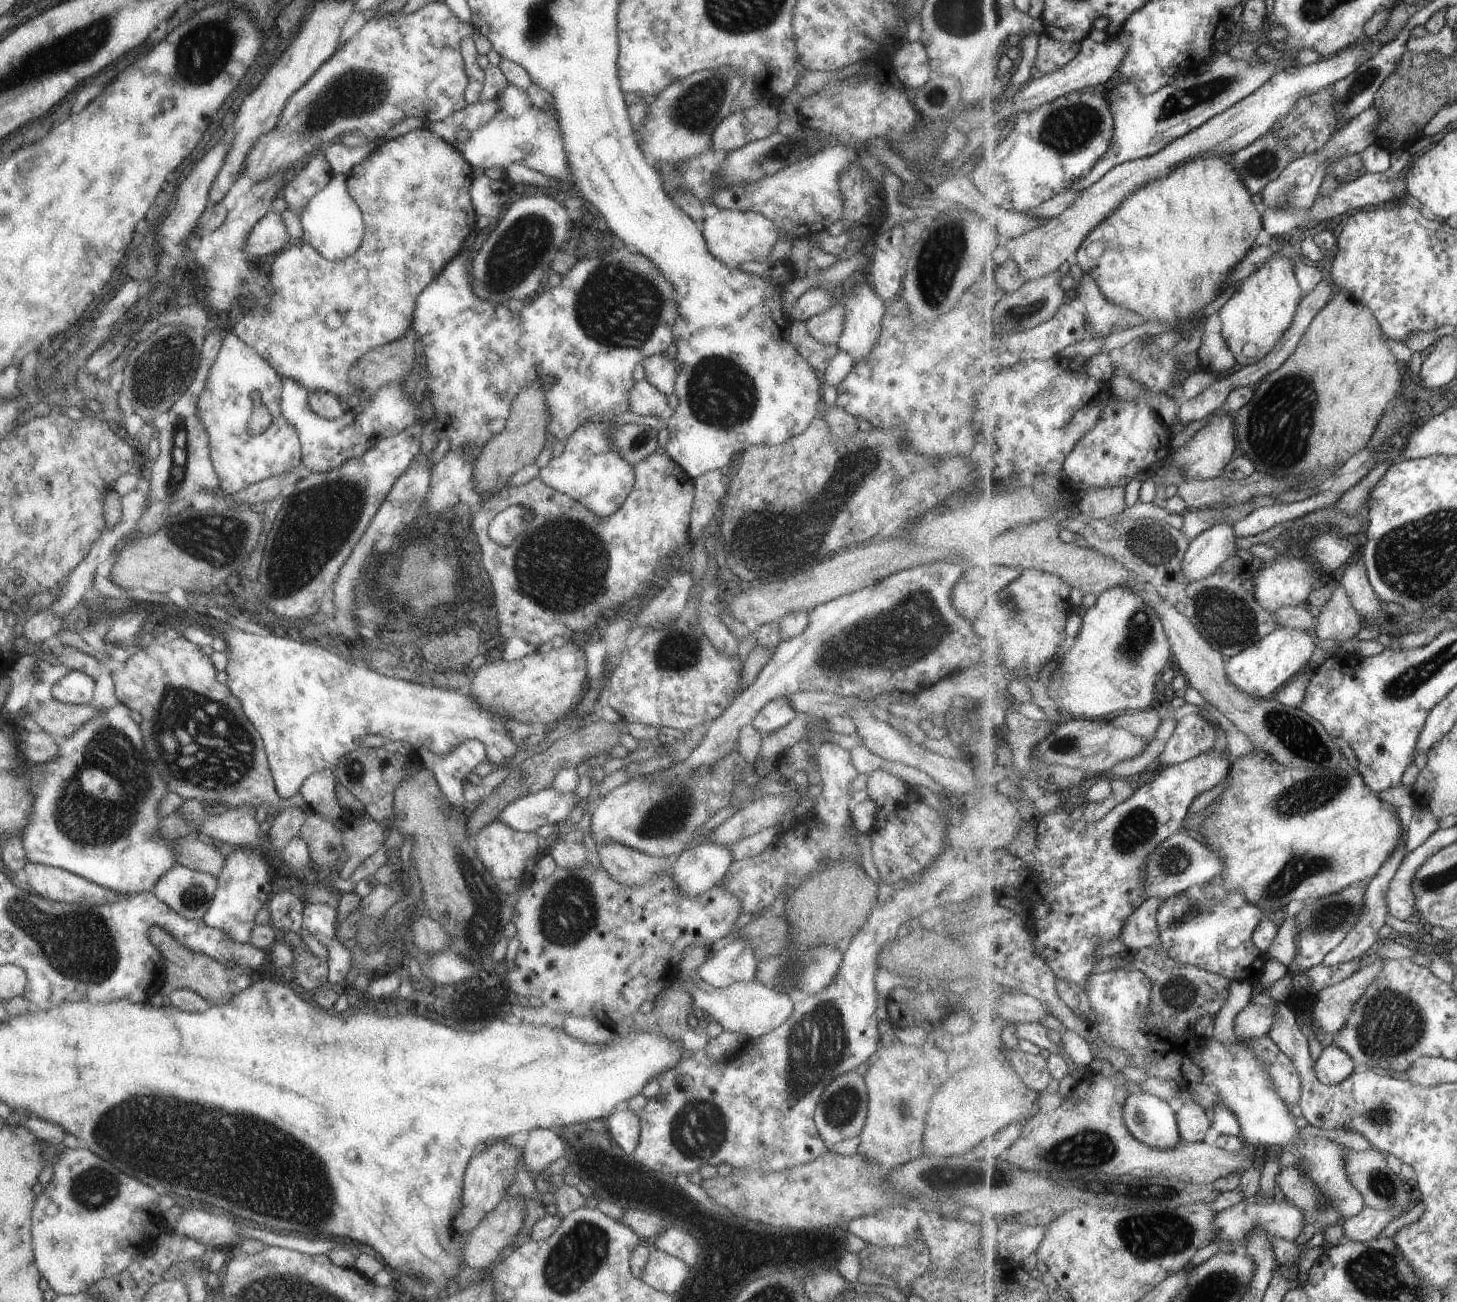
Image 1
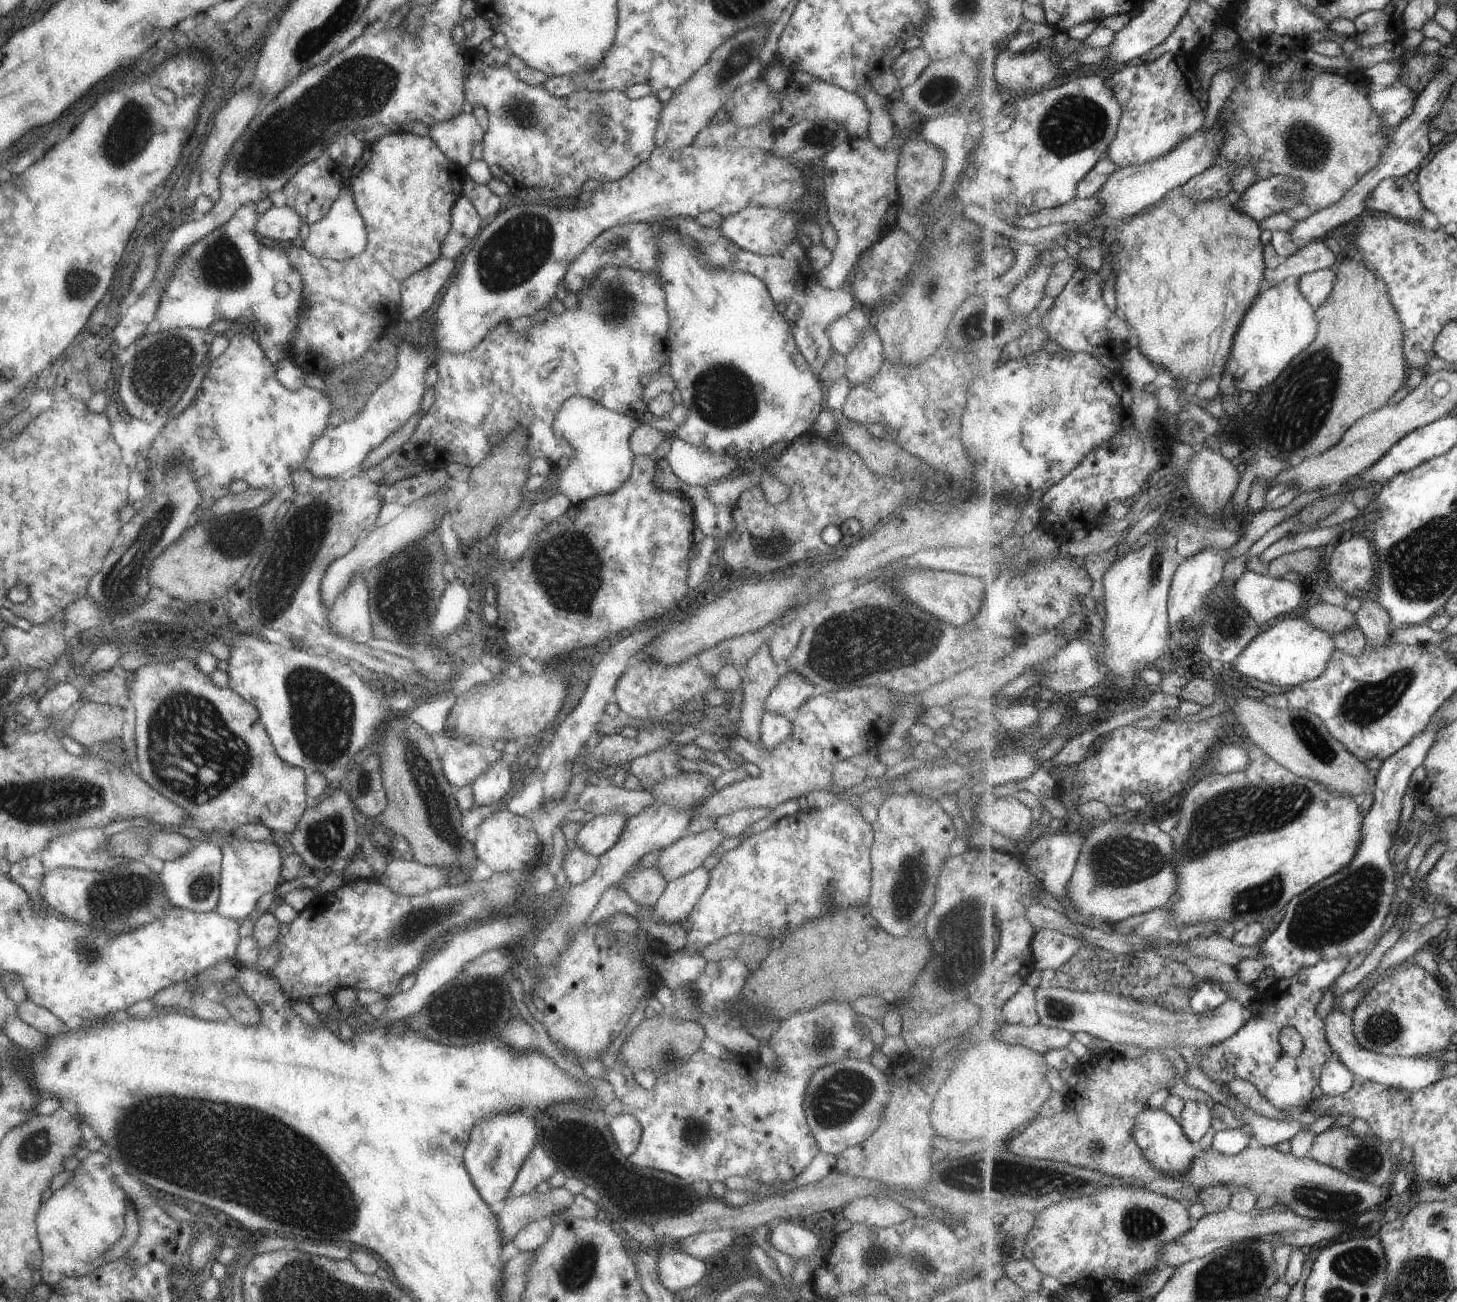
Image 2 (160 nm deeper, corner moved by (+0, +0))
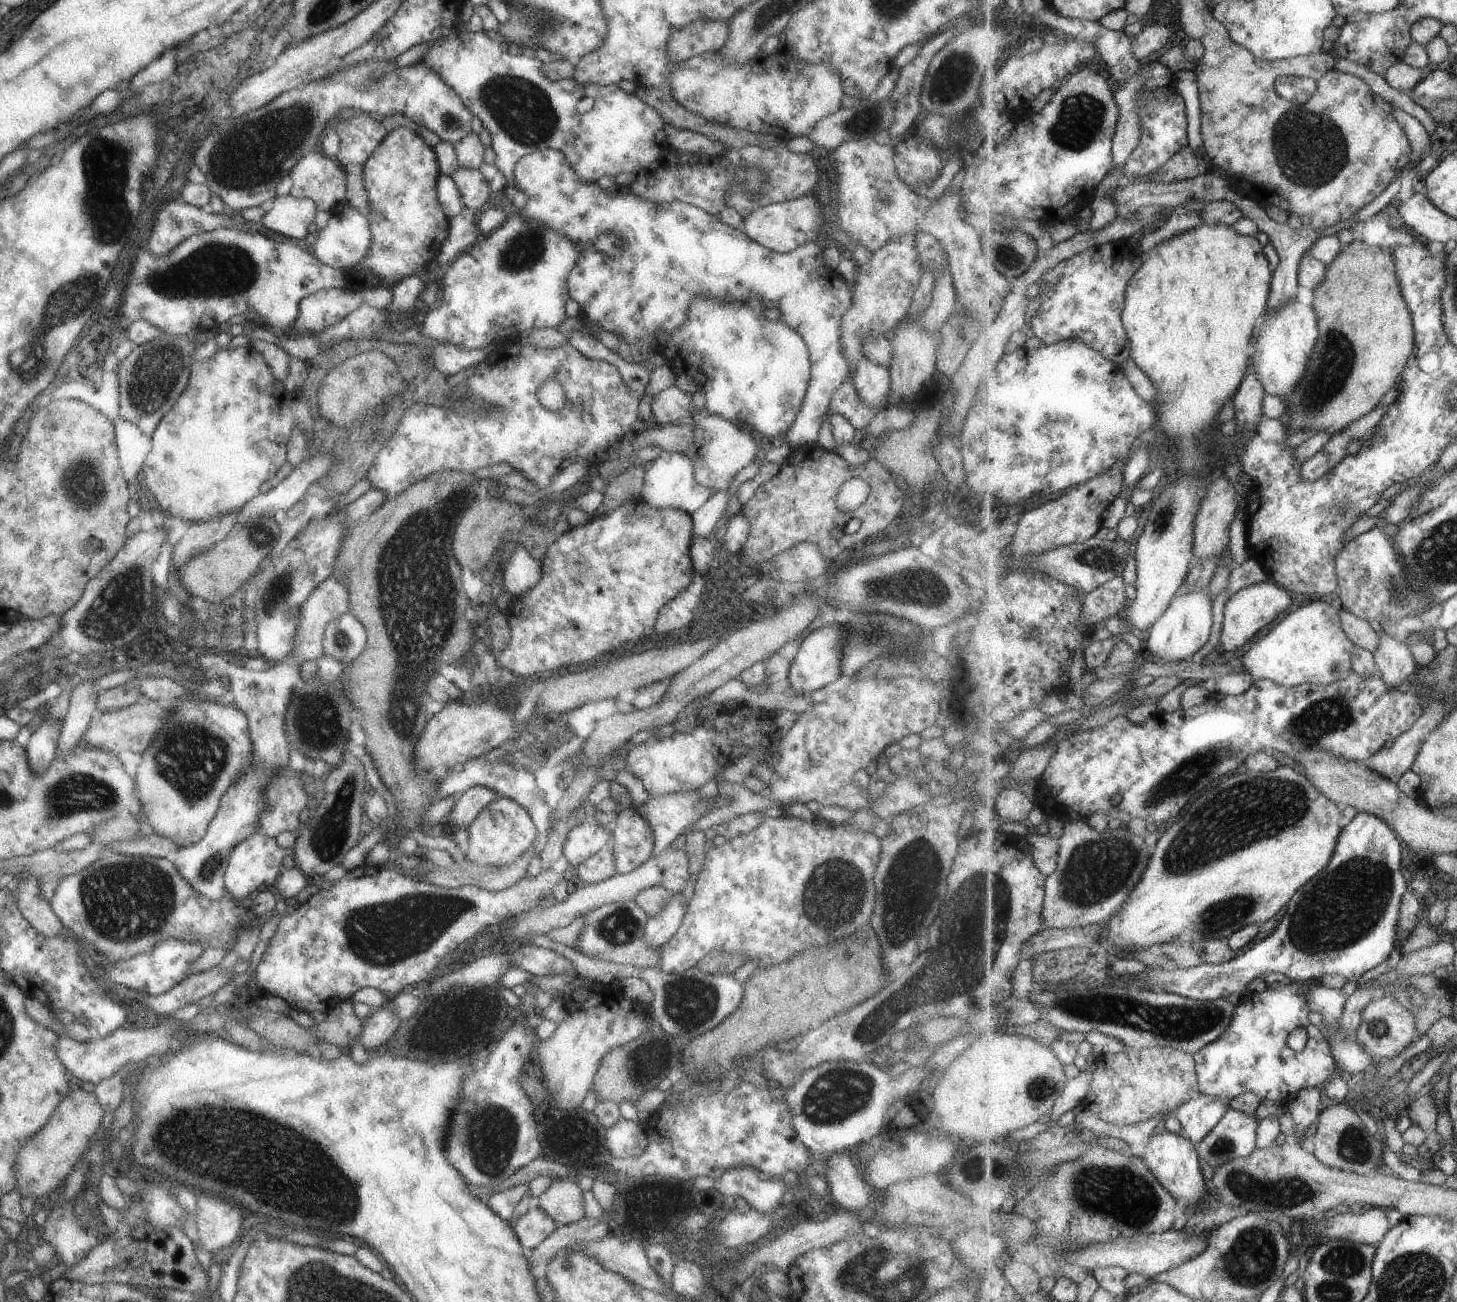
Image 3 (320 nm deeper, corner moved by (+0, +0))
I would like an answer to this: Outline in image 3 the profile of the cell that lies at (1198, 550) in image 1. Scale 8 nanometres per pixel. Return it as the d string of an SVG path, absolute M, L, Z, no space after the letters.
M1208 586L1203 589L1192 589L1189 594L1176 596L1163 618L1151 626L1149 633L1144 637L1145 655L1155 656L1163 662L1189 662L1190 658L1199 652L1209 636L1213 626L1213 604L1208 594Z

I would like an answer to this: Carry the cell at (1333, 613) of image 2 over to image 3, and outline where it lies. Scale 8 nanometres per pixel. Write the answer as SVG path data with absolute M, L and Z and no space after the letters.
M1343 607L1338 613L1344 629L1348 632L1353 642L1356 643L1356 646L1375 653L1380 645L1378 628L1370 622L1355 616L1351 611L1347 611Z

